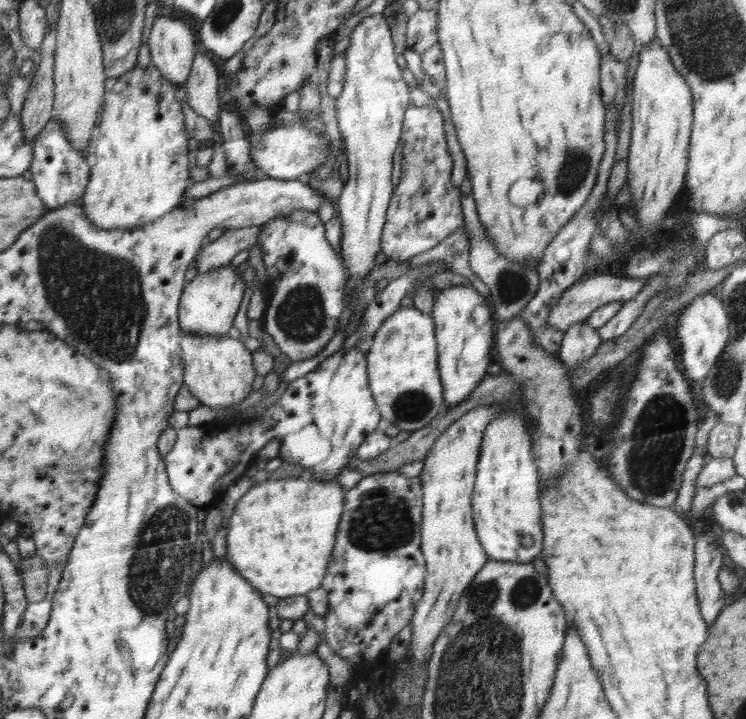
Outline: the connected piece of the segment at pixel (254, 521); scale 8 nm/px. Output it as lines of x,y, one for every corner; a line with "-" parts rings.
267,480
242,495
230,518
226,555
254,589
284,599
321,587
344,513
344,490
335,480

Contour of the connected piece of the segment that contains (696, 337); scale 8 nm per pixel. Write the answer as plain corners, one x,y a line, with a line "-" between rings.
717,290
698,295
680,310
676,322
676,338
680,340
682,348
683,374
695,380
702,380
716,360
720,359
720,354
730,340
729,316

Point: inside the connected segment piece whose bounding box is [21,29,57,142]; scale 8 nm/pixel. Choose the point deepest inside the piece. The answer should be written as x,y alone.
37,111

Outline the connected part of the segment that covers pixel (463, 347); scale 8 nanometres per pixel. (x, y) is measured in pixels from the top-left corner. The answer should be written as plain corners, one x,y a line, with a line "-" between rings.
471,283
442,289
432,311
438,349
438,373
444,393
443,408
450,409
466,399
486,375
490,350
494,346
493,307
490,300
478,293

